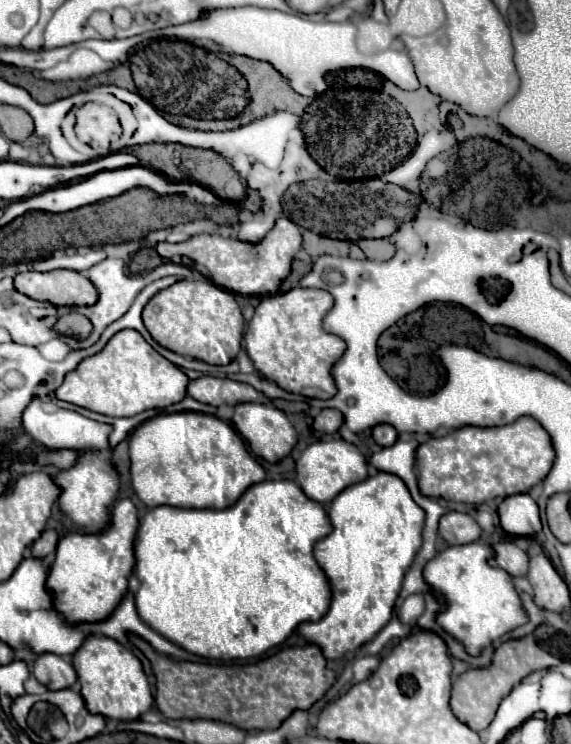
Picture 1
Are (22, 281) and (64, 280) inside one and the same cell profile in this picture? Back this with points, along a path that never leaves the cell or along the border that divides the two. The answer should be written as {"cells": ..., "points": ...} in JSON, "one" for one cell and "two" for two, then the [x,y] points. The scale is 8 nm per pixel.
{"cells":"one","points":[[59,285]]}

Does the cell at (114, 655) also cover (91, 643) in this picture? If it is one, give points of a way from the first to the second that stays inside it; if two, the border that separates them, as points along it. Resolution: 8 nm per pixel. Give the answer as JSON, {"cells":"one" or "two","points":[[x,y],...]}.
{"cells":"one","points":[[97,642]]}

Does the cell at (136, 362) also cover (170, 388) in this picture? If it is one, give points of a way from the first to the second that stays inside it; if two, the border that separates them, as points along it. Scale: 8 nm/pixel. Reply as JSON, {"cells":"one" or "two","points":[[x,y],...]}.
{"cells":"one","points":[[161,393]]}

